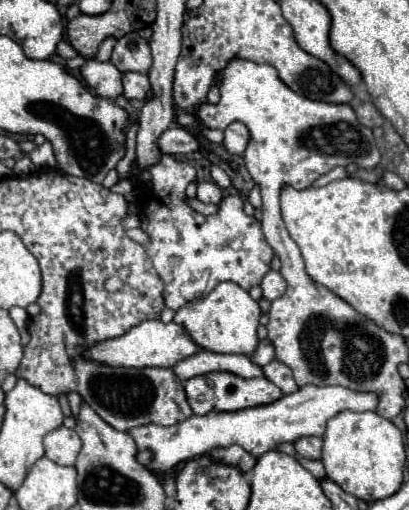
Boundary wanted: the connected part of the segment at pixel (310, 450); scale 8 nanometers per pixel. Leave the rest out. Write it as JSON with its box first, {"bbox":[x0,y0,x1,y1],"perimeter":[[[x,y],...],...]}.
{"bbox":[295,438,323,460],"perimeter":[[[301,438],[295,442],[295,450],[301,458],[309,458],[309,460],[319,460],[321,458],[321,446],[323,446],[323,438]]]}

